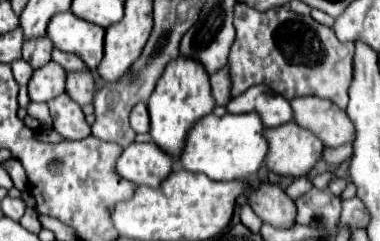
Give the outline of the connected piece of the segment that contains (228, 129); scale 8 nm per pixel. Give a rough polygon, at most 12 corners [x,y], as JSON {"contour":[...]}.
{"contour":[[254,111],[210,113],[180,155],[214,181],[252,177],[268,153]]}

